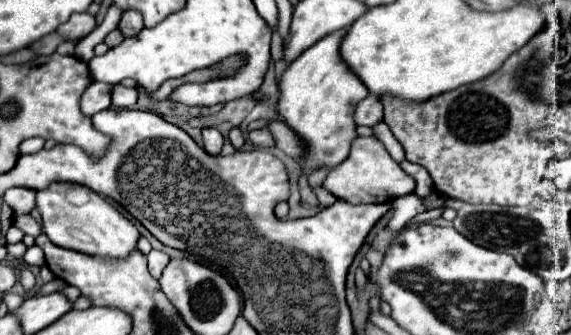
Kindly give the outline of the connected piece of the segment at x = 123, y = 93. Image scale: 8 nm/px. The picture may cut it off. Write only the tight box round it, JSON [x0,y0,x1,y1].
[111,84,139,108]

